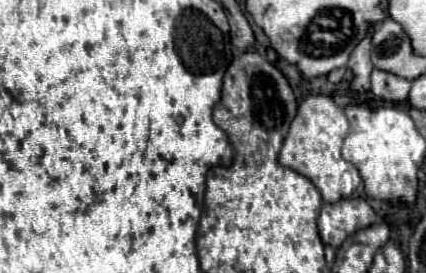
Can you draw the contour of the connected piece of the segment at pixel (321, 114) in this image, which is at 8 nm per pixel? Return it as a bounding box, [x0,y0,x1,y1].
[279,95,361,203]

